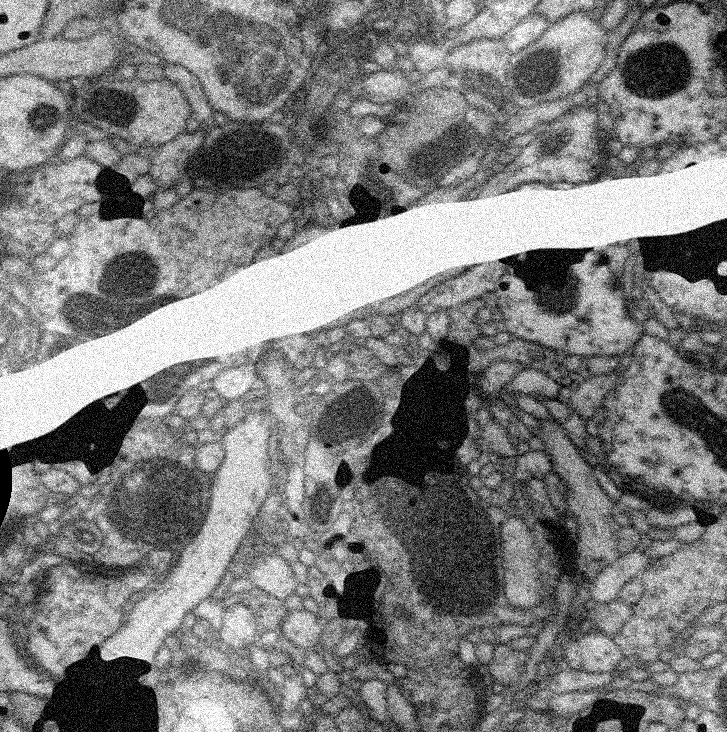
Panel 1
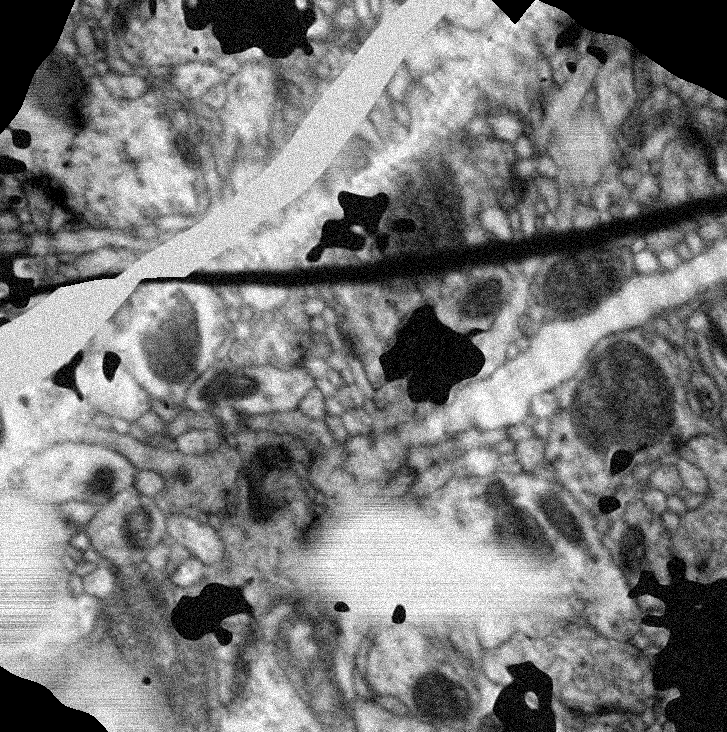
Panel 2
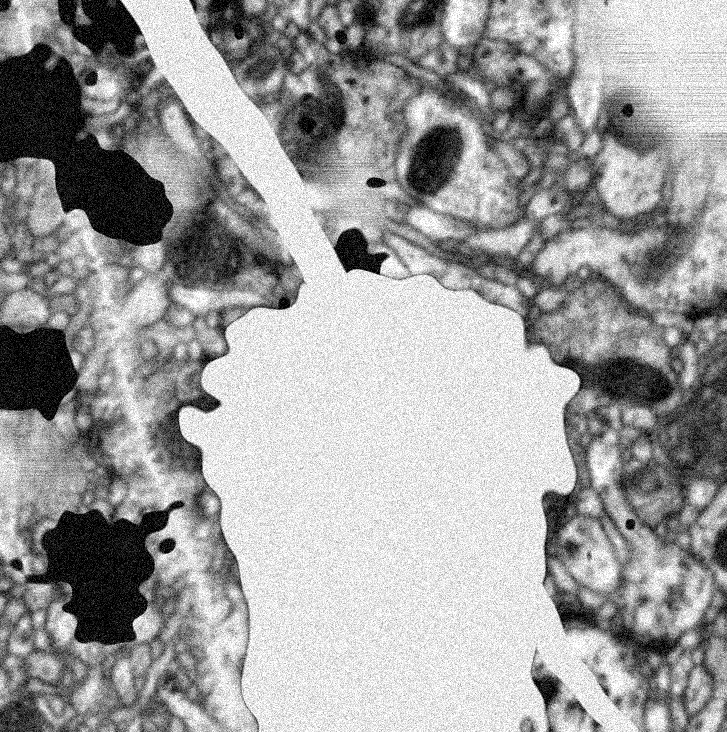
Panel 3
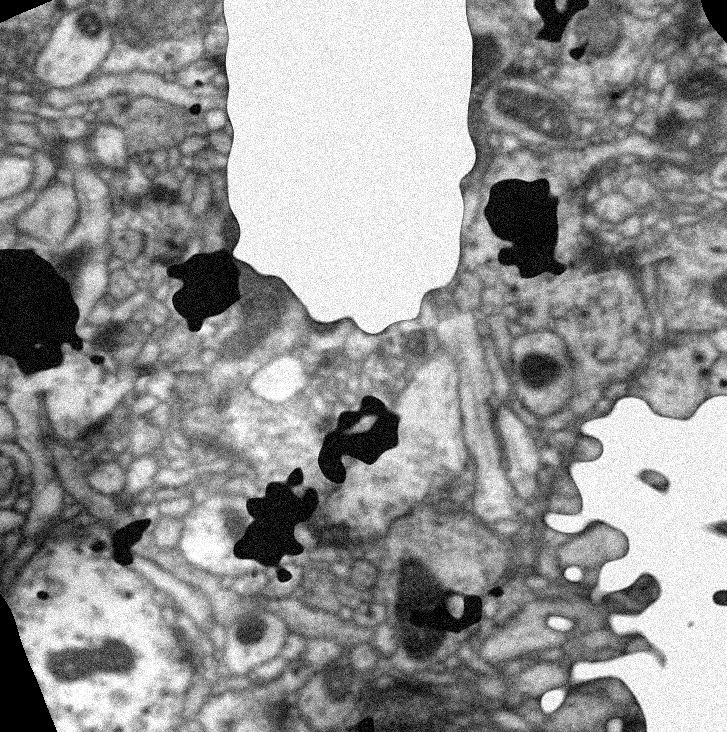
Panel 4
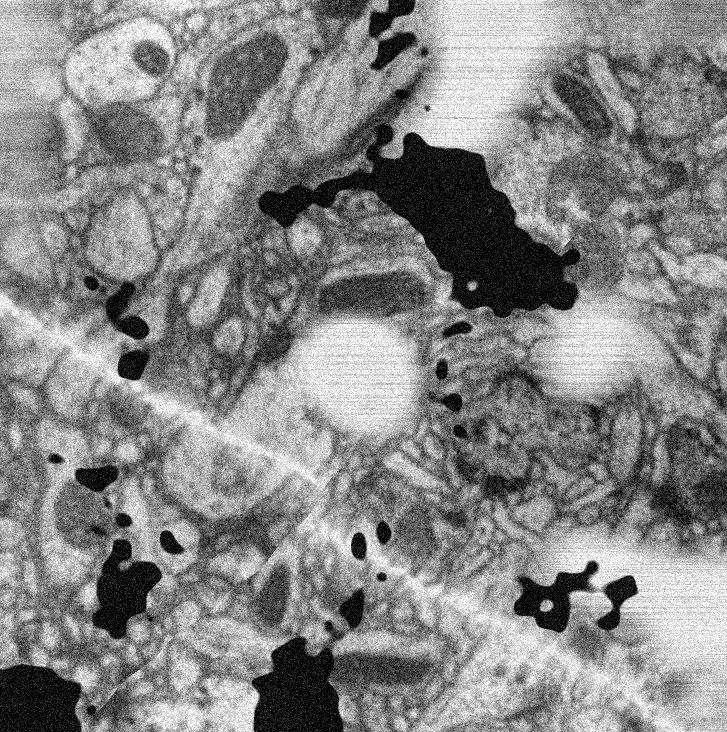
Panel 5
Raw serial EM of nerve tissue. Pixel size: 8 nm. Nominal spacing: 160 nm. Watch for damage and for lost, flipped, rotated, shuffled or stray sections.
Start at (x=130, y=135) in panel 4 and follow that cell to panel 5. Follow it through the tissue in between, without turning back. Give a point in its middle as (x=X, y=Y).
(x=701, y=487)

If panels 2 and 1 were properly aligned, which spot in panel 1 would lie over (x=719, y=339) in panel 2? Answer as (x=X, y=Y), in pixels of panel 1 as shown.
(x=106, y=594)

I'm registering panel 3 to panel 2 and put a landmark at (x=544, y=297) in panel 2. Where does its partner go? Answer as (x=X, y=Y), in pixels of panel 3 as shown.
(x=235, y=275)

